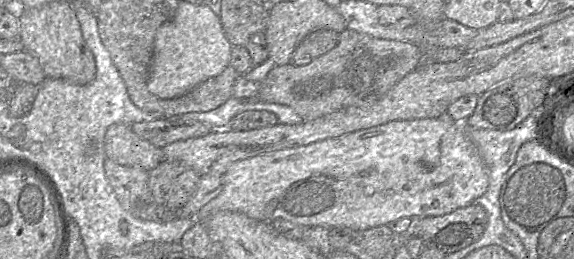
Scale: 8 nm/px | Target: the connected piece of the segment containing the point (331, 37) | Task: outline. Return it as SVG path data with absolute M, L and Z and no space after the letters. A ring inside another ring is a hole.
M321 29L307 35L295 49L291 64L305 66L328 53L339 41L339 34L333 30Z

